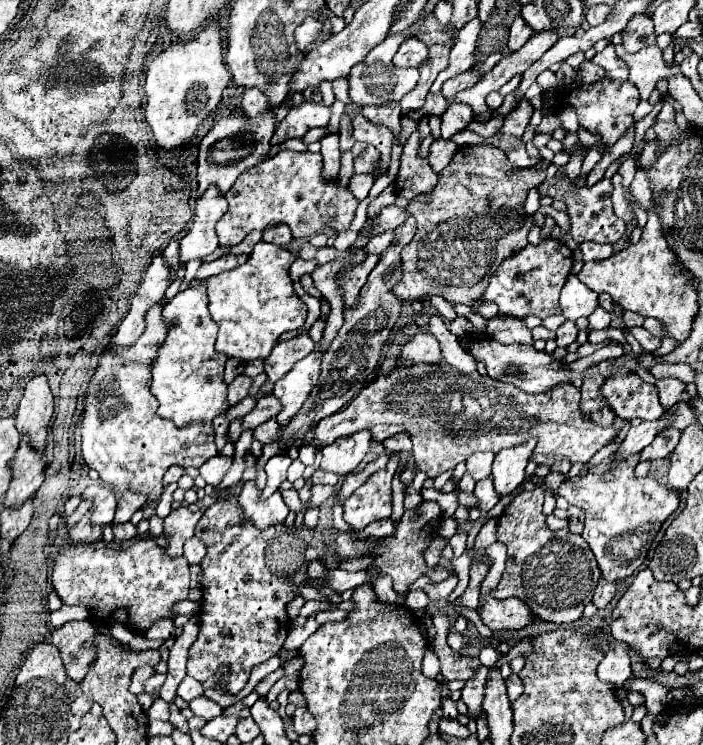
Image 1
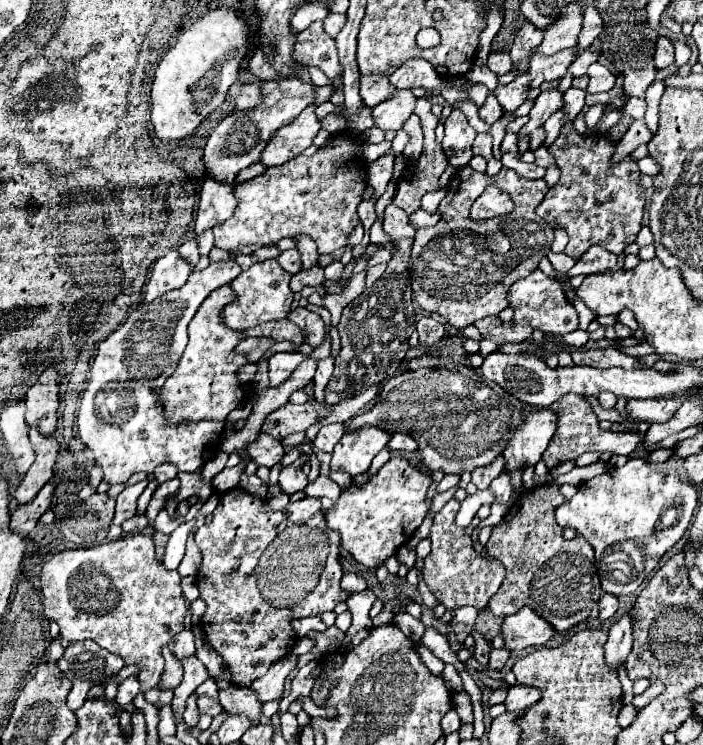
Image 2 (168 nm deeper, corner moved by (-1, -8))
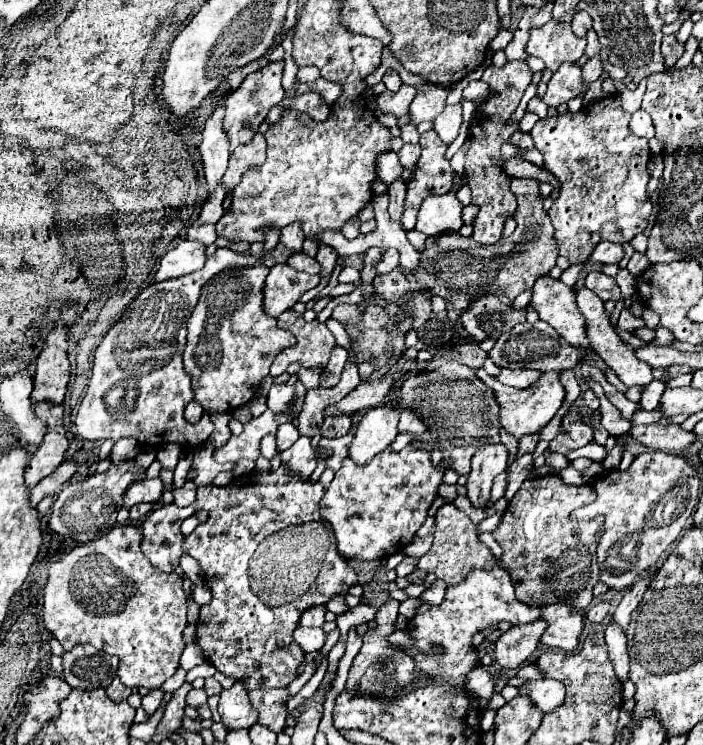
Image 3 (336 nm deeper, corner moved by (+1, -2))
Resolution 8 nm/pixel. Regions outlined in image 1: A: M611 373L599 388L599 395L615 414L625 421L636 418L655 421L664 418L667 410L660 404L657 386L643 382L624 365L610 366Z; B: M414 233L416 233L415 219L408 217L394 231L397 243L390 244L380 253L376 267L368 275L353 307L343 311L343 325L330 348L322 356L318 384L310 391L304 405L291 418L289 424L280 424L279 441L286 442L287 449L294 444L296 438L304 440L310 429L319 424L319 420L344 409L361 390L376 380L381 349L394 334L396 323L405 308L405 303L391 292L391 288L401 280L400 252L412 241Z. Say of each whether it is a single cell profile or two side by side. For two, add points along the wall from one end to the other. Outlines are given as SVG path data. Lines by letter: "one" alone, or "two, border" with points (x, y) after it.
A: one
B: one

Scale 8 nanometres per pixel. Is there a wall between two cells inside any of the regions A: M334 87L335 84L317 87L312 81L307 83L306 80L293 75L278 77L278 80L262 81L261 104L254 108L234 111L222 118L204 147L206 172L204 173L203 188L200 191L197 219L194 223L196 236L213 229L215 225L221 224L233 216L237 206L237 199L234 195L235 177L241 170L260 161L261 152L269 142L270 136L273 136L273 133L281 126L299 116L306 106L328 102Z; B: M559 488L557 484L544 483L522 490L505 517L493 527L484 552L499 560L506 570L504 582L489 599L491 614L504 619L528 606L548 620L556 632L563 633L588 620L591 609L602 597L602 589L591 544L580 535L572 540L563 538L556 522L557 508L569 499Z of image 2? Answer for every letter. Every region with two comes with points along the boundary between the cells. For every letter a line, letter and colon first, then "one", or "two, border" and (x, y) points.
A: two, border (206, 171), (208, 170), (218, 180), (233, 185)
B: one

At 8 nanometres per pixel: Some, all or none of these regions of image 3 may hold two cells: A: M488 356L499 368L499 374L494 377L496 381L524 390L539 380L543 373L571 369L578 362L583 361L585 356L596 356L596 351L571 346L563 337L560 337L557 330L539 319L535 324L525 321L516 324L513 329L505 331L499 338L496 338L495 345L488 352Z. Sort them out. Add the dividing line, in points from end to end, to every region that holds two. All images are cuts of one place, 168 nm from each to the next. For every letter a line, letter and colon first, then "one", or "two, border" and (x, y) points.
A: two, border (498, 367), (531, 367), (543, 372)

